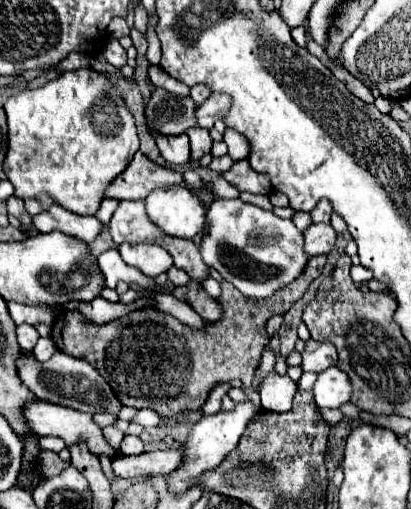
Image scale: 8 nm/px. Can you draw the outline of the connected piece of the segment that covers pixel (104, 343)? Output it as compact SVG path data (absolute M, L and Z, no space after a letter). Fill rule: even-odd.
M326 255L312 257L304 275L270 299L244 297L234 285L224 281L218 299L224 307L224 317L218 323L206 323L206 331L194 331L156 309L138 309L106 325L86 323L80 313L66 311L56 319L52 339L58 349L62 341L64 353L88 361L114 389L122 405L152 409L162 419L160 427L174 427L180 423L180 415L202 409L212 387L232 379L252 383L258 361L270 341L266 321L276 313L286 313L308 291L310 283L322 275L324 265Z

